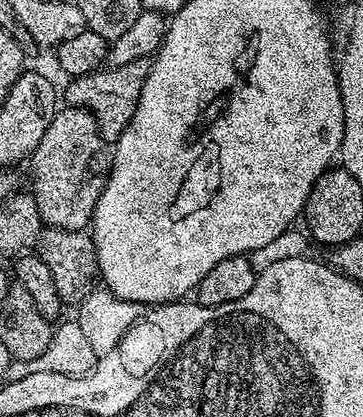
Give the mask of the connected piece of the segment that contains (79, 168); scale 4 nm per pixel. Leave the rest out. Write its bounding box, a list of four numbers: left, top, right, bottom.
[28,105,111,230]

